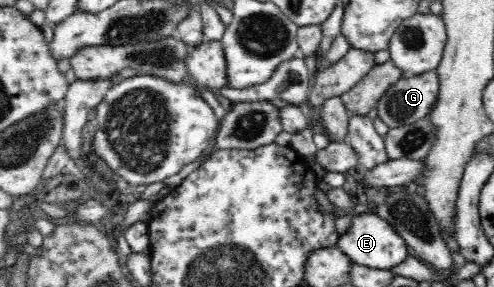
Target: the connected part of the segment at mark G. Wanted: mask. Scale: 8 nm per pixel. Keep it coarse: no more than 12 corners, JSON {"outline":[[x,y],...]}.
{"outline":[[435,69],[399,79],[375,107],[395,129],[429,116]]}

